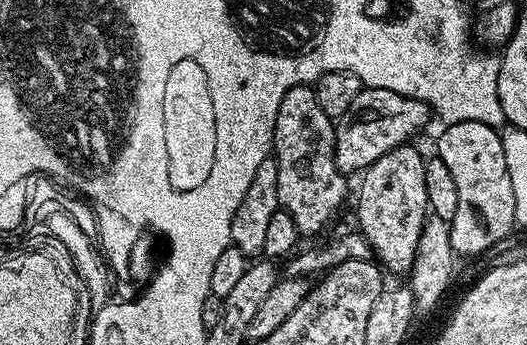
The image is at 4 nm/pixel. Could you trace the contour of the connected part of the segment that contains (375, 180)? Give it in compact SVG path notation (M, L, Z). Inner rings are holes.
M407 143L388 151L388 155L380 155L380 159L361 174L356 225L371 244L377 264L387 274L409 274L416 259L420 231L428 216L428 195L424 191L426 163L427 158L422 157L414 143Z

